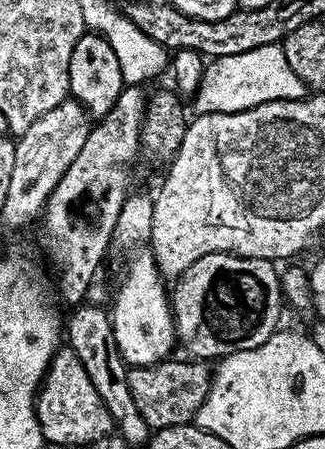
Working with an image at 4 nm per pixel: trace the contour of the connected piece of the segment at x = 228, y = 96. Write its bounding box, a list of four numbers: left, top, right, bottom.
[192,44,307,115]

